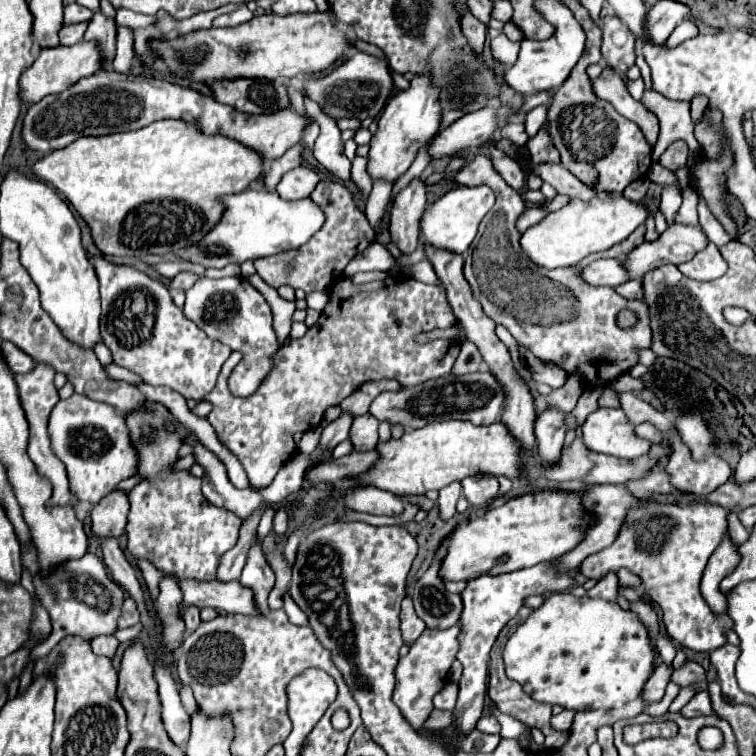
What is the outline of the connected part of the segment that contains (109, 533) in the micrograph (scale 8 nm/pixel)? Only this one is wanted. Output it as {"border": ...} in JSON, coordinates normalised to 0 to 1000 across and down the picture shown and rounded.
{"border":[[[147,649],[139,655],[120,679],[120,705],[131,716],[131,721],[144,710],[160,710],[168,694],[171,663],[168,652]]]}

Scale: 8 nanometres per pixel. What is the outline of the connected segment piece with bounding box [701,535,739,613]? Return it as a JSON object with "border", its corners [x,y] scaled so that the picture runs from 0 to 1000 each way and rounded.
{"border":[[[962,708],[959,718],[954,718],[954,724],[948,724],[948,729],[940,734],[927,766],[927,784],[946,811],[959,808],[959,790],[954,787],[951,771],[959,761],[964,761],[972,753],[975,745],[978,745],[975,724],[964,716],[964,708]]]}

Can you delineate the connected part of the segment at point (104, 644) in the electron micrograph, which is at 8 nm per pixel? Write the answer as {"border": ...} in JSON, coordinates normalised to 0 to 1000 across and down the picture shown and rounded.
{"border":[[[128,840],[128,843],[123,843],[123,848],[120,848],[123,861],[126,861],[128,866],[139,866],[139,869],[144,869],[144,872],[152,866],[155,853],[157,853],[157,848],[155,848],[149,840]]]}

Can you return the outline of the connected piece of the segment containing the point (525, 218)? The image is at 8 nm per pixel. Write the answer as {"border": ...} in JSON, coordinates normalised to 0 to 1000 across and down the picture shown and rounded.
{"border":[[[701,274],[684,291],[684,302],[692,308],[697,302],[713,295],[728,280],[714,274]]]}

